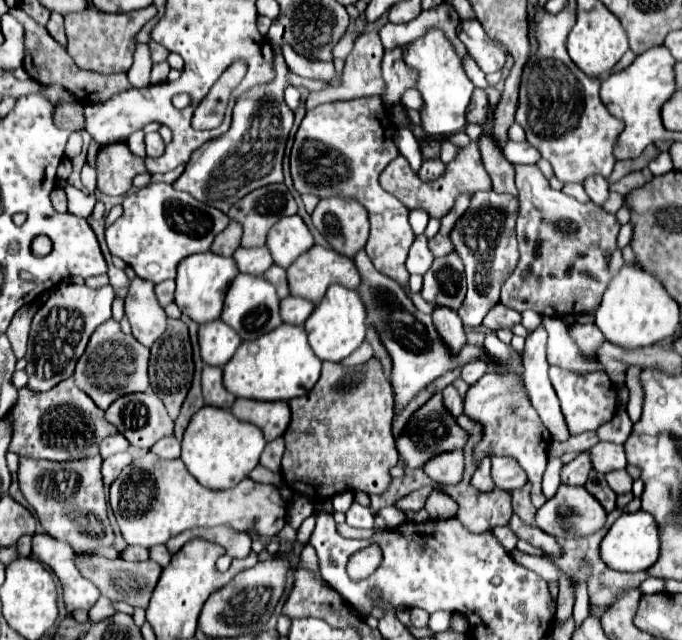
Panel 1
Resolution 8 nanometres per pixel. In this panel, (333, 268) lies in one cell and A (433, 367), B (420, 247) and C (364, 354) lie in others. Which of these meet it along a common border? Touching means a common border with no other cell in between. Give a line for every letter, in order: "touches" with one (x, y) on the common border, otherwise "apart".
A: touches (357, 272)
B: apart
C: apart

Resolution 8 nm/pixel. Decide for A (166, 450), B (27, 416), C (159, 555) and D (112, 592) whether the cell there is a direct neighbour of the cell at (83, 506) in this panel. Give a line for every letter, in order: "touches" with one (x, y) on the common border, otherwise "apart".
A: apart
B: touches (37, 458)
C: apart
D: touches (83, 553)

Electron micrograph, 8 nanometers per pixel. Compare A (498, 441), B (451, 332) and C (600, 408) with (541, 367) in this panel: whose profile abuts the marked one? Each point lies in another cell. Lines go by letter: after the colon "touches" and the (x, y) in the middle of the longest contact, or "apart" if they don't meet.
A: touches (535, 409)
B: apart
C: touches (558, 400)

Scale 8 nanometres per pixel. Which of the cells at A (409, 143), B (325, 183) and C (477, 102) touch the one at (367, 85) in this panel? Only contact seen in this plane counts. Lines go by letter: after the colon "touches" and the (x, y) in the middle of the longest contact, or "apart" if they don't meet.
A: apart
B: touches (342, 100)
C: apart

